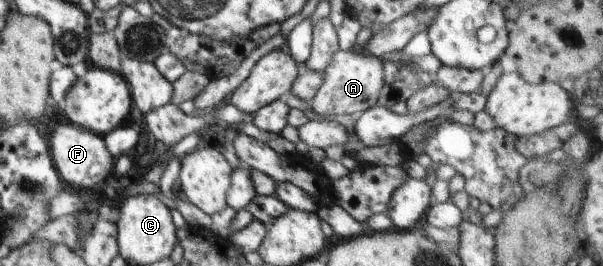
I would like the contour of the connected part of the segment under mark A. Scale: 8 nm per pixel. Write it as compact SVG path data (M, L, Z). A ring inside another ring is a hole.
M338 51L322 74L322 85L310 103L312 110L322 117L361 114L368 108L377 105L377 99L385 85L383 62L375 56L360 56L352 51Z

